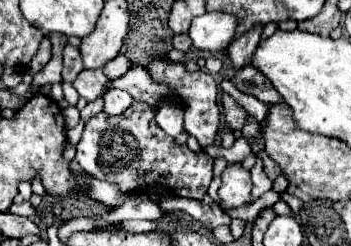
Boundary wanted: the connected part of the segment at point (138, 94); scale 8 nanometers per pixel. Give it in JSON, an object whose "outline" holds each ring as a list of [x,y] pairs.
{"outline":[[[133,66],[129,70],[129,74],[121,76],[119,80],[109,80],[107,86],[109,88],[125,88],[135,100],[147,102],[151,106],[161,106],[163,102],[177,96],[167,84],[153,82],[151,74],[141,66]]]}

